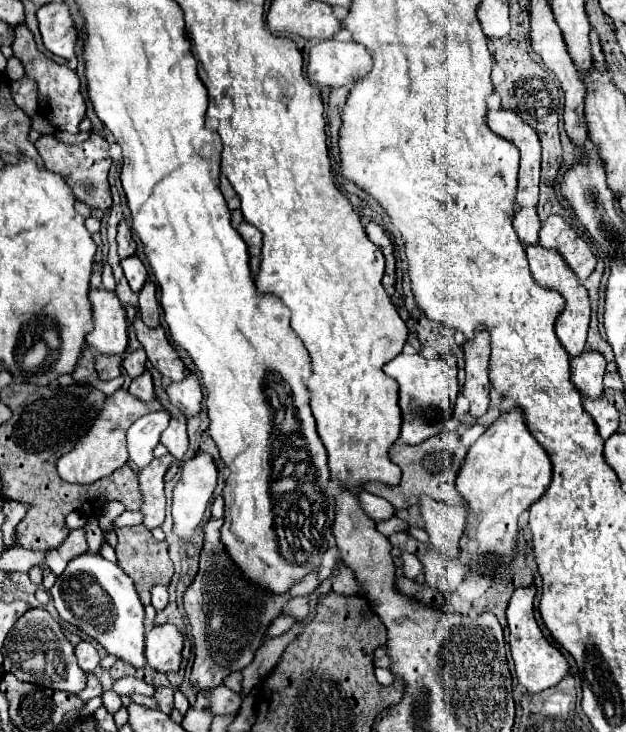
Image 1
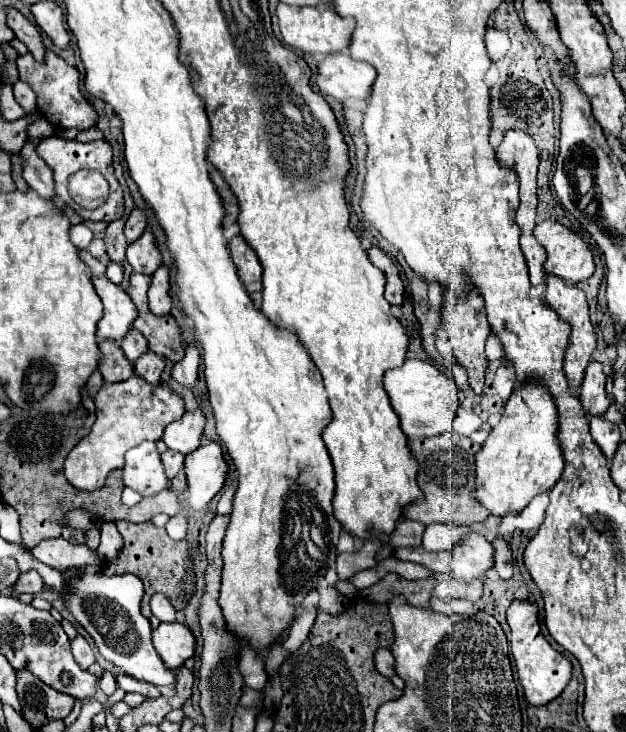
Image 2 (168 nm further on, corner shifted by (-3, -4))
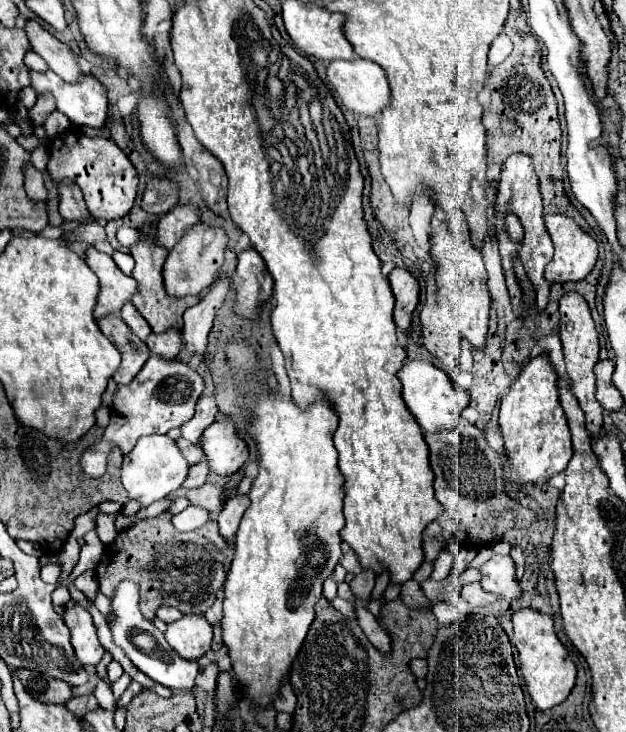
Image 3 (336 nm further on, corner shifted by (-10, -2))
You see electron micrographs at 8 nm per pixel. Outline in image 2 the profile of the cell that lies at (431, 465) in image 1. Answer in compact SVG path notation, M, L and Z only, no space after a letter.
M444 433L436 437L422 437L410 443L414 457L420 463L418 473L418 487L424 493L424 501L416 501L404 509L404 517L418 521L422 525L432 523L446 523L446 525L474 525L486 521L490 515L478 501L474 499L476 487L476 467L474 455L478 453L480 445L472 443L468 437L456 433Z

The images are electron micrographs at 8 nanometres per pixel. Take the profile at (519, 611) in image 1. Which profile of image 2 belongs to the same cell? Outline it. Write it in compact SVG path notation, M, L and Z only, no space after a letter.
M514 601L508 609L508 625L512 631L510 637L510 649L514 655L514 663L516 663L516 671L518 671L518 679L520 685L524 689L524 695L528 699L530 705L546 705L550 703L554 697L558 697L564 687L570 681L570 671L572 671L572 663L560 655L540 633L540 625L538 625L538 607L534 603L528 601Z

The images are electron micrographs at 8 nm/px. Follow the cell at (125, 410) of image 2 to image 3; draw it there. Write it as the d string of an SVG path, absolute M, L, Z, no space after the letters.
M151 355L131 383L117 387L111 405L111 421L105 427L101 441L81 453L79 459L81 471L95 479L103 477L107 471L105 459L109 457L113 447L117 447L121 453L129 453L133 451L141 435L151 435L151 433L165 435L169 429L187 423L195 413L195 403L201 391L203 391L203 379L195 371L191 371L185 363L177 359L165 361L159 359L159 355Z

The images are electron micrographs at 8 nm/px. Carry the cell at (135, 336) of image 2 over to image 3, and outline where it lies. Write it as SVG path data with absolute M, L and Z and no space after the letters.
M129 303L127 307L123 307L121 311L121 319L127 323L127 327L133 331L133 335L137 335L139 339L147 339L151 335L151 329L147 327L147 321L135 311L135 307Z

